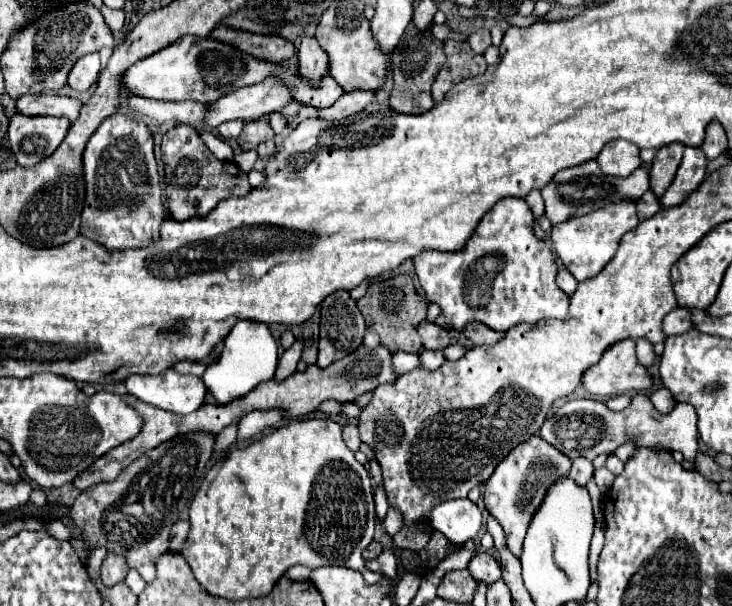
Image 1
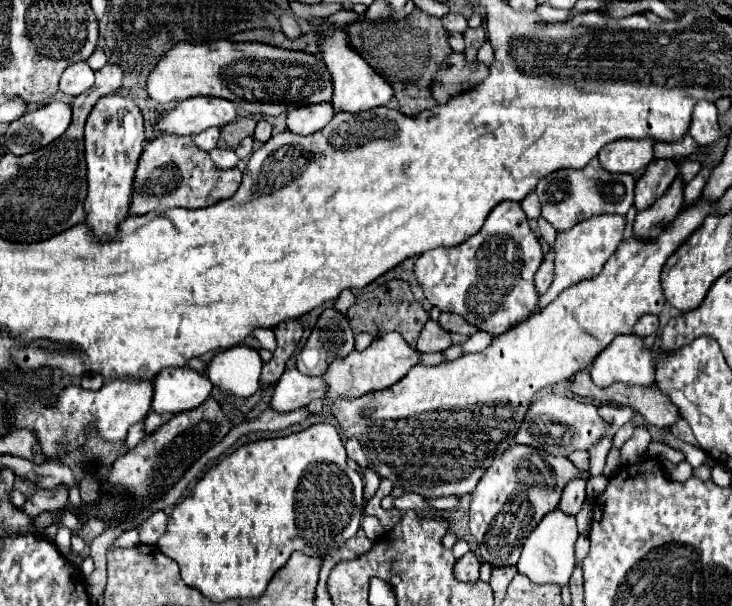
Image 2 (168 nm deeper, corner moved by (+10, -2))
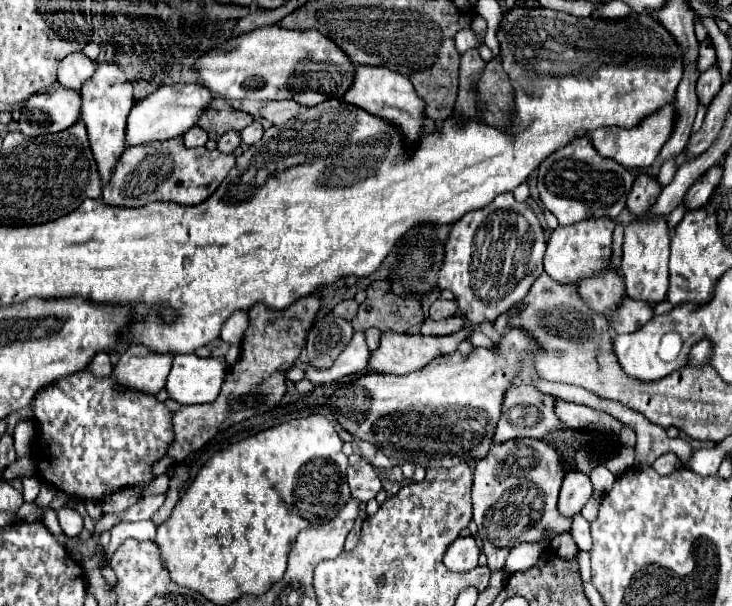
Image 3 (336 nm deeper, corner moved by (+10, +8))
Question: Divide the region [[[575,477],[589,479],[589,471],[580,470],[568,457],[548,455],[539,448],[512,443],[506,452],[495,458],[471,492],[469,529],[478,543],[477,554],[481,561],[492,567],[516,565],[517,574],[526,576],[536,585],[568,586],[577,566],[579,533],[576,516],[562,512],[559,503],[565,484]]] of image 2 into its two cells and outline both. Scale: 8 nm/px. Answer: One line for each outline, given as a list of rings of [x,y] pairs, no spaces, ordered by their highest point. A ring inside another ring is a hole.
[[[512,443],[506,452],[495,458],[471,492],[469,529],[478,543],[477,554],[481,561],[488,562],[492,567],[515,566],[521,555],[524,541],[548,512],[559,507],[565,484],[575,477],[589,479],[589,471],[580,470],[568,457],[548,455],[539,448]]]
[[[561,507],[548,512],[530,533],[528,539],[524,541],[518,563],[515,564],[517,574],[526,576],[536,585],[568,586],[575,566],[577,566],[576,542],[578,537],[575,515],[565,514]]]

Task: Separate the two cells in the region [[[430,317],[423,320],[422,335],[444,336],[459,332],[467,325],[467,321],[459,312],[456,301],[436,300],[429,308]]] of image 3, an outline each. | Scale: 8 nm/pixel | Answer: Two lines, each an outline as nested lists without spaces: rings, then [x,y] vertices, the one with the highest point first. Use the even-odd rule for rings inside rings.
[[[438,299],[430,306],[429,310],[429,318],[440,321],[455,316],[459,312],[459,306],[456,301]]]
[[[460,312],[456,313],[451,318],[436,321],[431,318],[423,320],[421,330],[422,335],[444,336],[459,332],[467,325],[467,321],[463,318]]]

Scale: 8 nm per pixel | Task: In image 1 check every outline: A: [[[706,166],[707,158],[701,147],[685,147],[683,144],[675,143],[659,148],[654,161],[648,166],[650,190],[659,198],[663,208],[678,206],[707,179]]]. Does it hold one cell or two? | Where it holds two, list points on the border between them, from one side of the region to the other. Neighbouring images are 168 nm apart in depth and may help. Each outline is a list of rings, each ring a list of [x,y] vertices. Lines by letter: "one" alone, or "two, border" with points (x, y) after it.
A: two, border (685, 147), (675, 176), (659, 199)

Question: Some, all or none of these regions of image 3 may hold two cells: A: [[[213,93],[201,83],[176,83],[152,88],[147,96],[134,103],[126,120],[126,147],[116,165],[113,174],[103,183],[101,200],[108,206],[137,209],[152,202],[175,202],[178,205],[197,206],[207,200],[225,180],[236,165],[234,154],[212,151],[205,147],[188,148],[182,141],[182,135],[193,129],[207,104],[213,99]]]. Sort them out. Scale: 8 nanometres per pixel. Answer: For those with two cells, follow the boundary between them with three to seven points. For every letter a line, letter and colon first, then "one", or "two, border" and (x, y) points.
A: two, border (181, 137), (170, 137), (165, 140), (149, 141), (127, 147)

